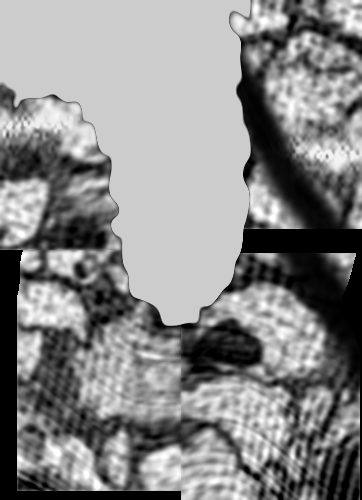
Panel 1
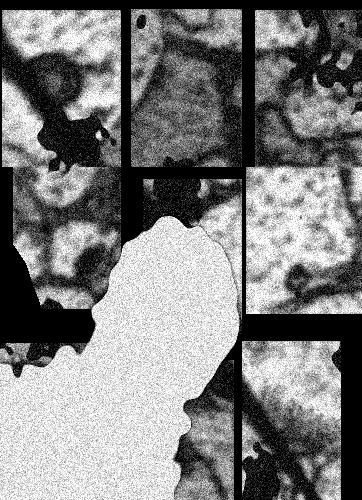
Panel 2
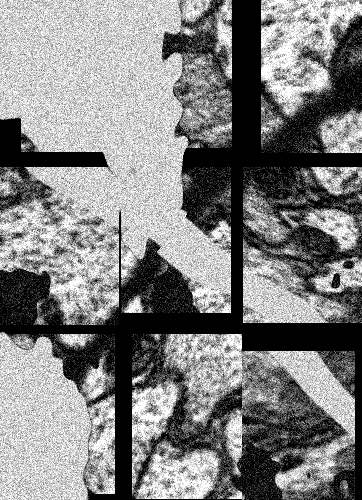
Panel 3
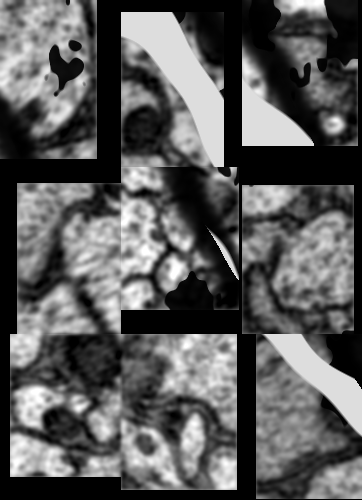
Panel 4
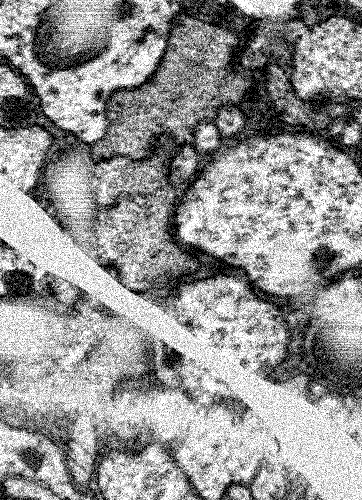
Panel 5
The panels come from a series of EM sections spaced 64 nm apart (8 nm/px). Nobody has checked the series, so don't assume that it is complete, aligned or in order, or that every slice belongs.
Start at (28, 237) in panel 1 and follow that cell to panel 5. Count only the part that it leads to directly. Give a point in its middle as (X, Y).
(14, 156)

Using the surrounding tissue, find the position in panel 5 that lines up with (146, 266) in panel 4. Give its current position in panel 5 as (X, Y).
(244, 479)

